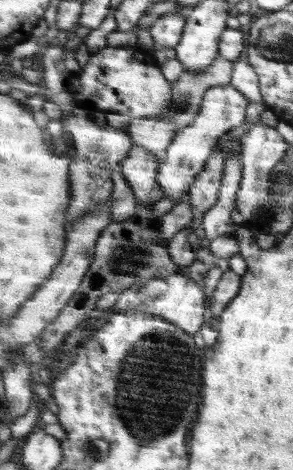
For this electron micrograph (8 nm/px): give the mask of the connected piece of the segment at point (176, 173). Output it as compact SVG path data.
M230 83L212 87L206 92L202 108L195 116L195 123L178 132L166 151L166 158L161 162L156 179L163 186L165 198L175 199L174 203L176 200L181 203L187 198L186 193L189 193L191 184L206 167L220 138L228 134L230 129L245 123L246 106L248 106L247 97Z

